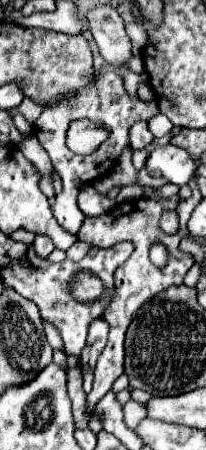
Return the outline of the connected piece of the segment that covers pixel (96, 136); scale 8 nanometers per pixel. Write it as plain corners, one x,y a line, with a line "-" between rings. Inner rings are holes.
78,119
70,123
66,136
66,144
74,153
90,155
106,141
108,131
100,124

